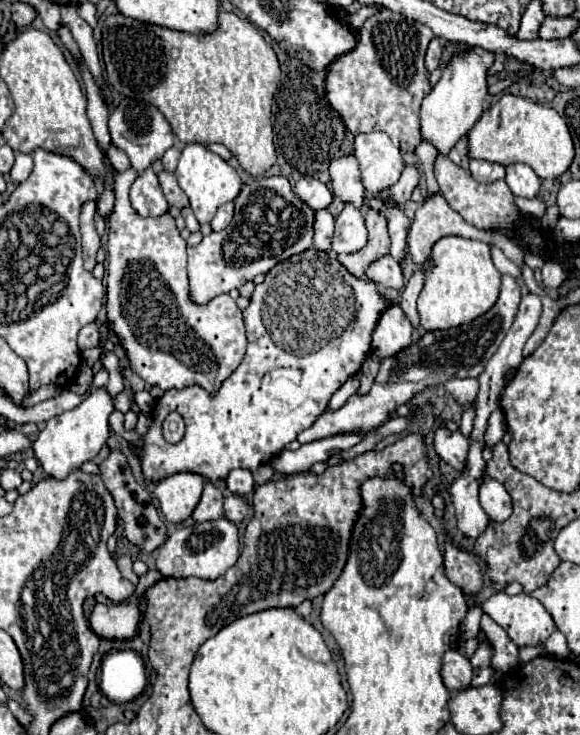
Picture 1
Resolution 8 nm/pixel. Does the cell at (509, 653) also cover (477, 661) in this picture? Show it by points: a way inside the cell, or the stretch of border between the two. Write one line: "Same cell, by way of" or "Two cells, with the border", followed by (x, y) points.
Two cells, with the border (481, 638), (489, 639), (489, 642), (491, 642), (491, 644), (493, 645), (494, 654), (491, 660), (491, 665)

